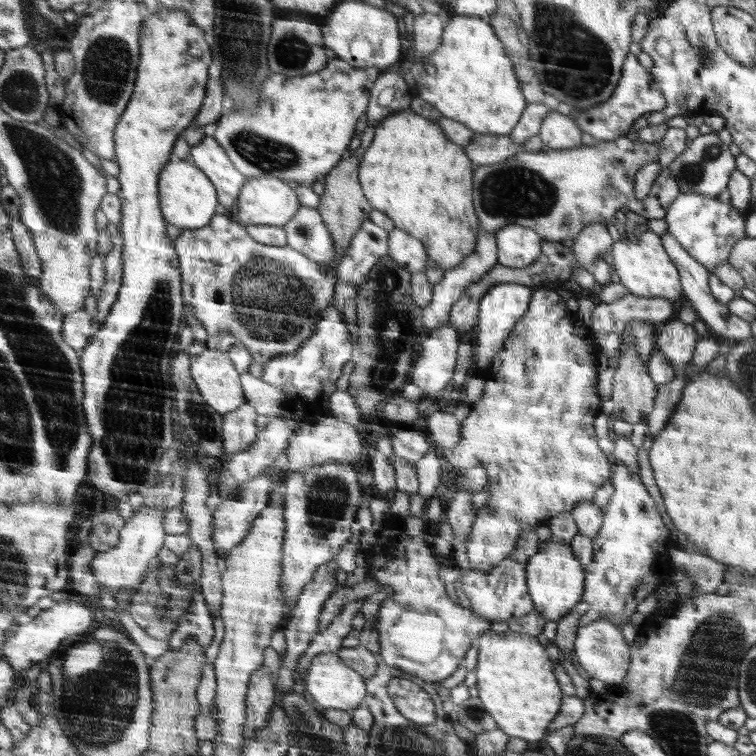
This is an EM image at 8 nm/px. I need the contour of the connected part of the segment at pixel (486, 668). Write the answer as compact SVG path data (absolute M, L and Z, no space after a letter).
M490 630L478 637L477 648L479 650L475 668L477 677L475 687L478 689L479 698L485 709L492 715L498 728L509 738L517 737L526 742L534 743L536 740L542 740L548 734L550 722L560 712L561 698L564 695L564 692L560 692L560 683L557 678L554 678L552 662L548 660L544 646L533 636L510 631Z

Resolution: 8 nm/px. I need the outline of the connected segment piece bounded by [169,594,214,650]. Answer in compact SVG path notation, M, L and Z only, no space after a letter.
M202 594L194 595L194 602L191 608L186 611L186 616L180 620L180 624L178 624L178 628L176 628L172 640L169 642L169 648L171 650L182 650L186 646L188 638L194 638L204 649L214 638L212 617Z

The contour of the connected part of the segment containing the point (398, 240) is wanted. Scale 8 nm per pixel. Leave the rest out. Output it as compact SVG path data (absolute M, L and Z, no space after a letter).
M396 228L388 235L387 256L398 266L404 266L412 273L425 271L429 259L424 244L418 238Z

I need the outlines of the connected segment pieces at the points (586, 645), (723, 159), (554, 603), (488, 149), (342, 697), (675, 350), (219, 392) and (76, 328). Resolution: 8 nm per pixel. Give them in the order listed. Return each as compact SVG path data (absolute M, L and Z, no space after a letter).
M597 619L579 628L576 633L574 650L578 656L578 664L586 670L590 677L602 680L610 687L622 682L628 676L628 664L632 664L632 652L624 644L624 636L620 627L608 620Z
M704 129L699 136L689 141L684 152L678 154L674 161L667 166L674 179L678 181L681 192L717 197L722 190L726 190L730 174L733 174L737 168L736 158L728 146L728 144L722 142L718 137L718 132L714 130Z
M548 540L541 545L533 557L529 559L526 578L528 578L529 594L532 596L534 607L547 620L562 619L568 612L582 601L584 591L584 571L582 563L575 554L572 547L560 540Z
M474 133L465 147L469 159L479 167L494 164L523 151L523 144L516 144L510 136Z
M324 652L316 655L310 668L307 670L304 682L305 694L311 701L316 701L320 706L326 708L340 708L351 712L363 706L368 688L364 688L364 676L342 662L342 658L336 652Z
M674 319L660 324L655 347L666 356L676 372L682 372L693 358L696 342L698 336L692 325Z
M196 347L192 351L190 370L201 397L217 413L234 412L246 403L238 370L227 352Z
M86 309L67 315L64 326L64 337L84 356L86 347L91 343L94 334L94 316Z

